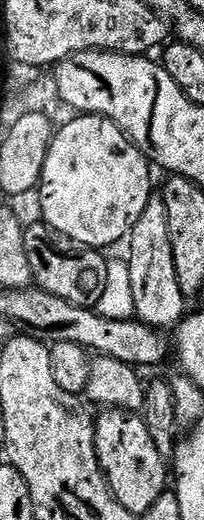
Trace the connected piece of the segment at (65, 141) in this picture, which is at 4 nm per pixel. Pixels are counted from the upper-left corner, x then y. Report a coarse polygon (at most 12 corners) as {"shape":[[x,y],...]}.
{"shape":[[76,115],[40,172],[43,224],[84,249],[129,236],[154,193],[124,130]]}

